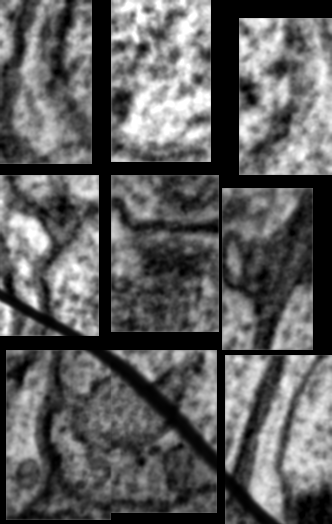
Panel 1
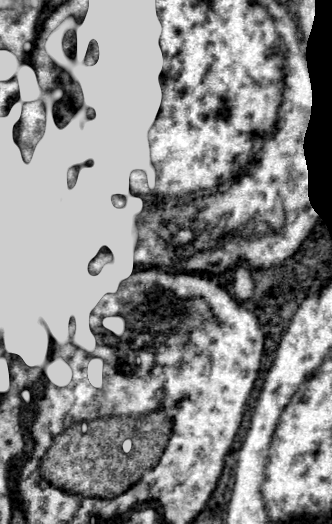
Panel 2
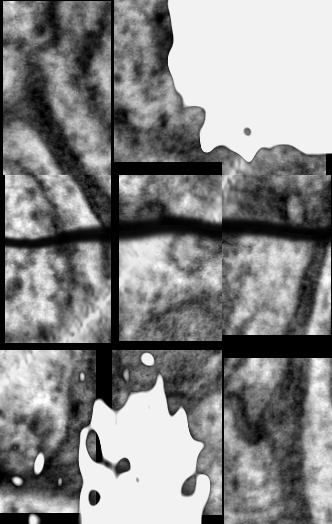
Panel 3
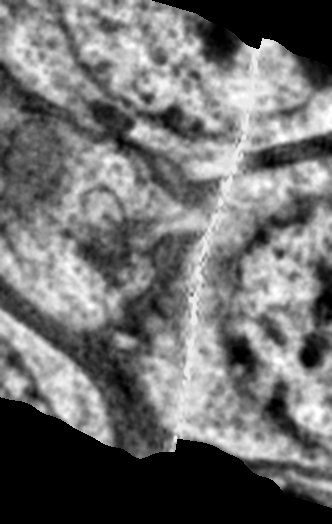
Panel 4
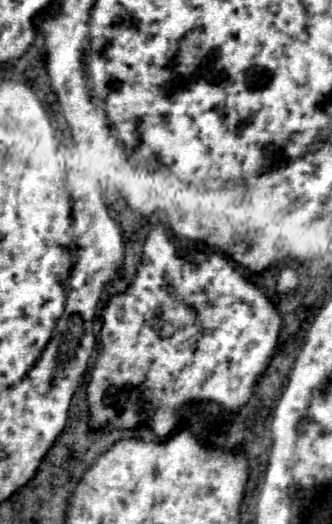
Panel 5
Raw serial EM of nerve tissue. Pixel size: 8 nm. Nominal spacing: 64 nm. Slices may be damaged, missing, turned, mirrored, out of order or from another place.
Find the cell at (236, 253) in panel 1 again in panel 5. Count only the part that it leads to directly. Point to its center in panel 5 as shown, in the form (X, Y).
(287, 283)

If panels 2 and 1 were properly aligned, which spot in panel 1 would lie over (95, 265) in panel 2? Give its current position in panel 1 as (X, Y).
(90, 233)

